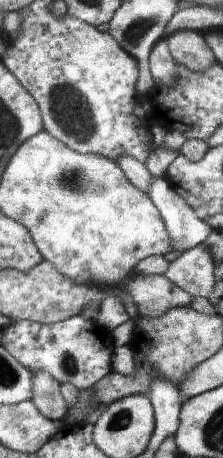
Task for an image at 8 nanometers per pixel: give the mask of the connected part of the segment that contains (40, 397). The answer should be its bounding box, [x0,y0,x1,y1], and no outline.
[32,372,68,420]

